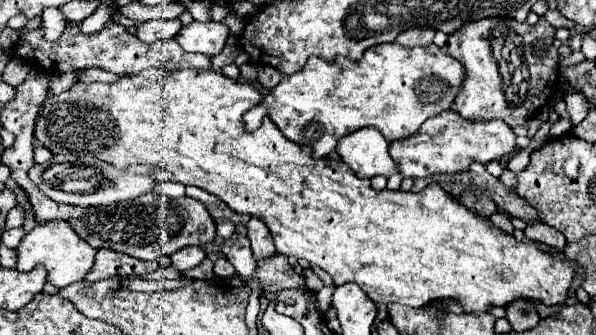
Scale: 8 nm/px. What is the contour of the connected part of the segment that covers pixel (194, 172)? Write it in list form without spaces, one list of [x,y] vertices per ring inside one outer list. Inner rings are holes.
[[[147,69],[139,75],[133,77],[121,77],[117,83],[107,85],[107,83],[75,83],[69,91],[61,93],[61,95],[53,95],[49,101],[43,103],[41,113],[39,113],[39,121],[35,127],[35,135],[39,139],[41,145],[45,145],[51,153],[83,153],[89,151],[93,157],[107,161],[111,165],[117,167],[127,167],[127,165],[135,165],[135,163],[147,163],[147,165],[155,165],[157,167],[157,181],[179,181],[183,185],[195,185],[201,187],[205,191],[209,191],[211,195],[219,197],[221,201],[225,201],[235,213],[243,215],[251,215],[261,219],[273,239],[275,239],[275,247],[279,253],[287,255],[287,257],[297,257],[297,259],[307,259],[311,265],[317,265],[321,269],[325,269],[335,285],[343,285],[343,283],[357,283],[375,303],[399,303],[399,305],[407,305],[407,307],[421,307],[433,299],[443,299],[443,297],[451,297],[461,301],[461,305],[465,305],[465,311],[487,311],[489,305],[505,305],[511,299],[519,299],[519,297],[527,297],[527,299],[535,299],[535,301],[543,301],[547,305],[555,305],[555,303],[563,303],[567,297],[567,289],[571,285],[573,279],[573,267],[567,261],[557,261],[551,255],[547,255],[545,251],[541,251],[537,245],[533,243],[515,243],[513,235],[505,235],[501,231],[497,231],[497,227],[493,227],[489,221],[481,221],[481,217],[473,217],[473,213],[469,213],[469,209],[465,209],[457,199],[449,197],[449,193],[445,193],[439,185],[427,185],[421,193],[413,193],[413,191],[375,191],[369,185],[369,179],[357,177],[341,159],[313,159],[311,157],[311,147],[305,145],[297,145],[293,141],[289,141],[285,135],[281,135],[277,131],[277,125],[265,117],[261,127],[255,131],[247,131],[245,123],[243,123],[243,115],[253,109],[255,105],[259,105],[259,101],[263,101],[263,95],[251,85],[251,83],[239,83],[233,81],[229,77],[225,77],[223,73],[217,71],[197,71],[197,69],[185,69],[185,71],[165,71],[165,69]]]

